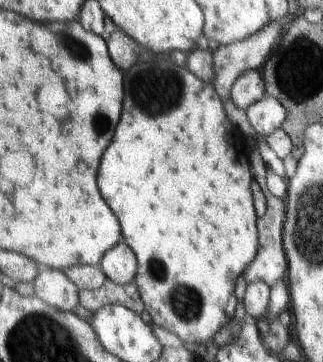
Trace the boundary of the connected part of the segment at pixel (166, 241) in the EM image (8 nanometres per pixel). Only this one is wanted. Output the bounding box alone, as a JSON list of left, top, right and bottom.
[99,49,258,344]

